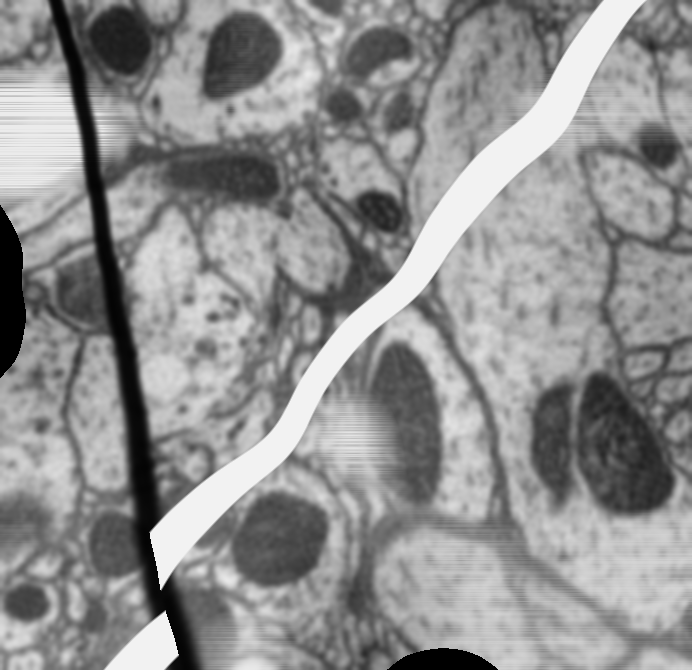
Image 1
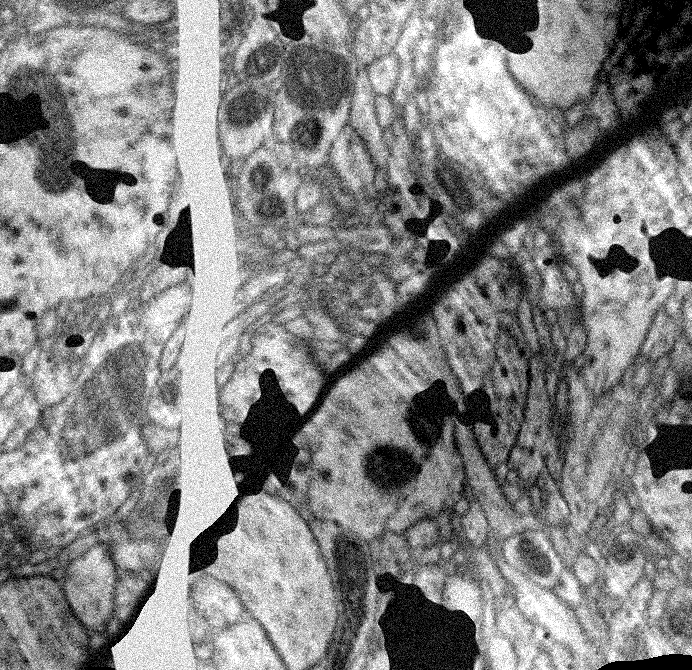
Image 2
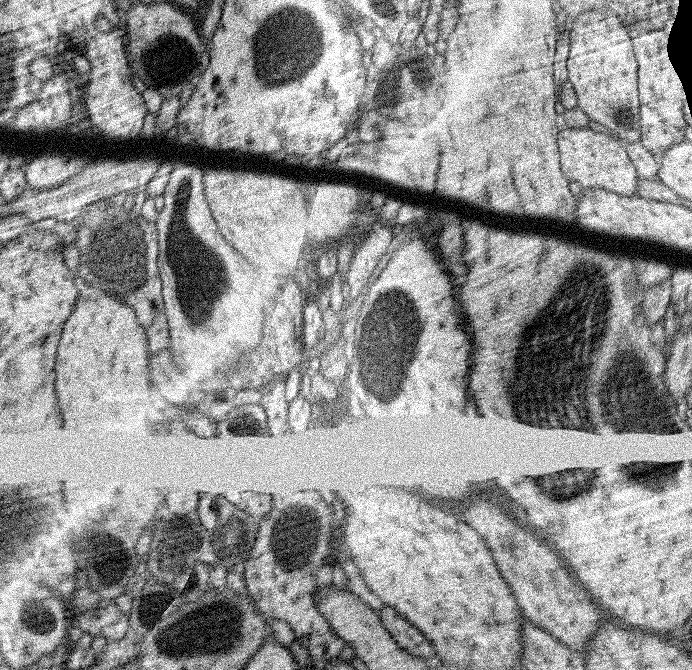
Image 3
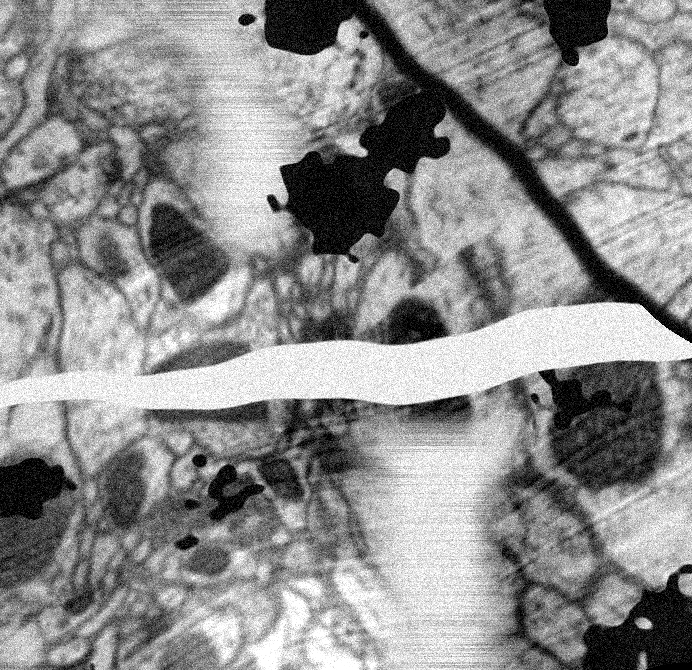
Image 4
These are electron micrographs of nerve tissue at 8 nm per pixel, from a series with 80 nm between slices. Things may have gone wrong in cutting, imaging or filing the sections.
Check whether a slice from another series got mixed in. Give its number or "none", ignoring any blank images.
2

